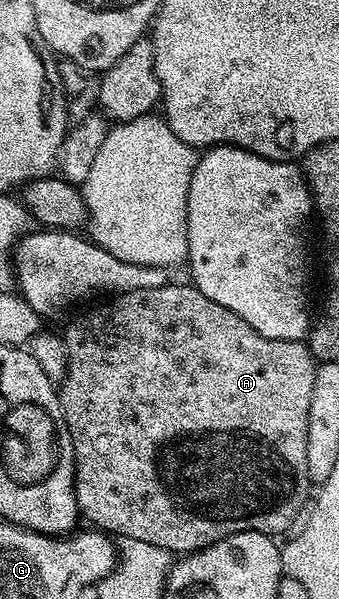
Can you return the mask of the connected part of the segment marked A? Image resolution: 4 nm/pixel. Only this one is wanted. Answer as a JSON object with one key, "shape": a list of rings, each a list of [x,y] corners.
{"shape":[[[169,283],[162,287],[150,287],[149,289],[139,289],[129,293],[121,293],[113,296],[105,305],[100,305],[97,309],[89,311],[85,317],[80,317],[77,321],[72,321],[68,325],[68,330],[63,330],[62,340],[64,352],[66,354],[66,370],[68,374],[64,377],[64,386],[59,386],[60,406],[64,412],[64,418],[68,424],[68,430],[74,443],[74,459],[76,460],[76,502],[80,508],[83,520],[89,521],[89,526],[103,531],[108,535],[129,536],[133,539],[140,539],[145,543],[154,544],[155,547],[166,548],[173,555],[187,555],[197,553],[199,549],[205,549],[207,545],[213,545],[215,541],[226,539],[235,533],[242,531],[258,531],[269,535],[276,533],[287,534],[292,525],[292,521],[305,508],[304,500],[308,497],[310,482],[308,479],[308,468],[306,467],[306,431],[308,430],[308,420],[310,419],[310,395],[314,391],[314,379],[316,378],[317,360],[312,356],[311,349],[304,341],[287,341],[286,339],[266,339],[266,335],[258,335],[246,319],[234,315],[230,307],[222,307],[222,303],[214,303],[214,299],[206,299],[202,291],[198,291],[195,285],[185,283],[185,285],[175,285]]]}

